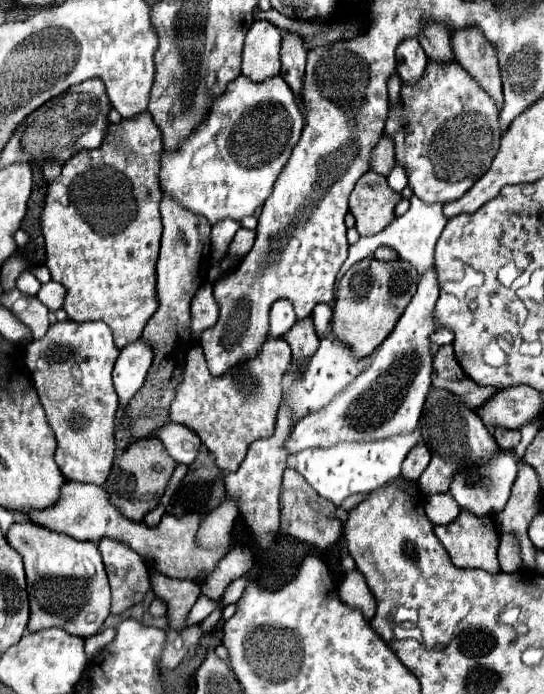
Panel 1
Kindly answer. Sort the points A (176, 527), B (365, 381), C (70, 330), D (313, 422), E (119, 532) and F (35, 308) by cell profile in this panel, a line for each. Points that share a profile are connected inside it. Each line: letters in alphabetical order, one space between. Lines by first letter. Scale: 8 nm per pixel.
A E
B D
C
F

